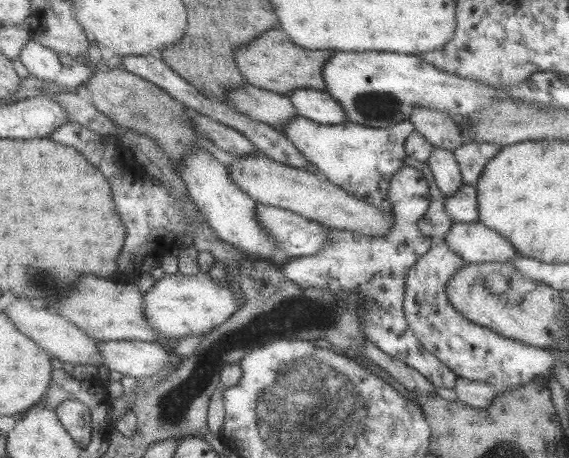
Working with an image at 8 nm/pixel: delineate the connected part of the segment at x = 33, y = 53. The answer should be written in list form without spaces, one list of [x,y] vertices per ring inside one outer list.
[[[32,38],[21,48],[19,60],[26,66],[30,76],[51,81],[53,88],[57,88],[54,78],[67,65],[63,56]]]

